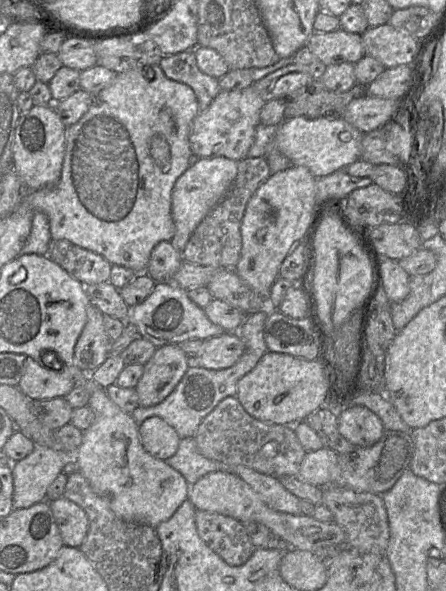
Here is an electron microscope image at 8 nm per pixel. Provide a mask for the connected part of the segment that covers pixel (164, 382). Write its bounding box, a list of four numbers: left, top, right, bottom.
[135,344,190,407]

